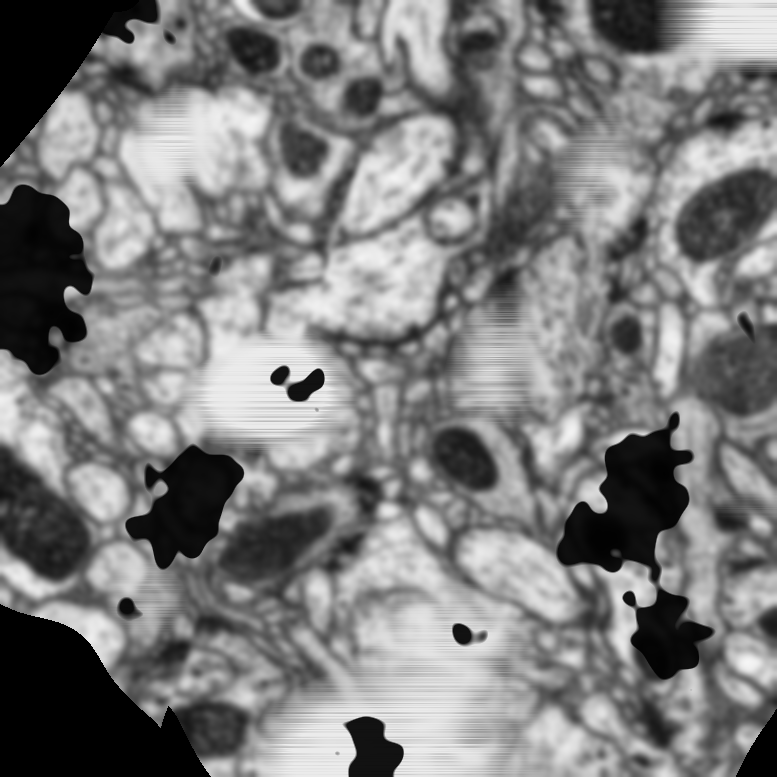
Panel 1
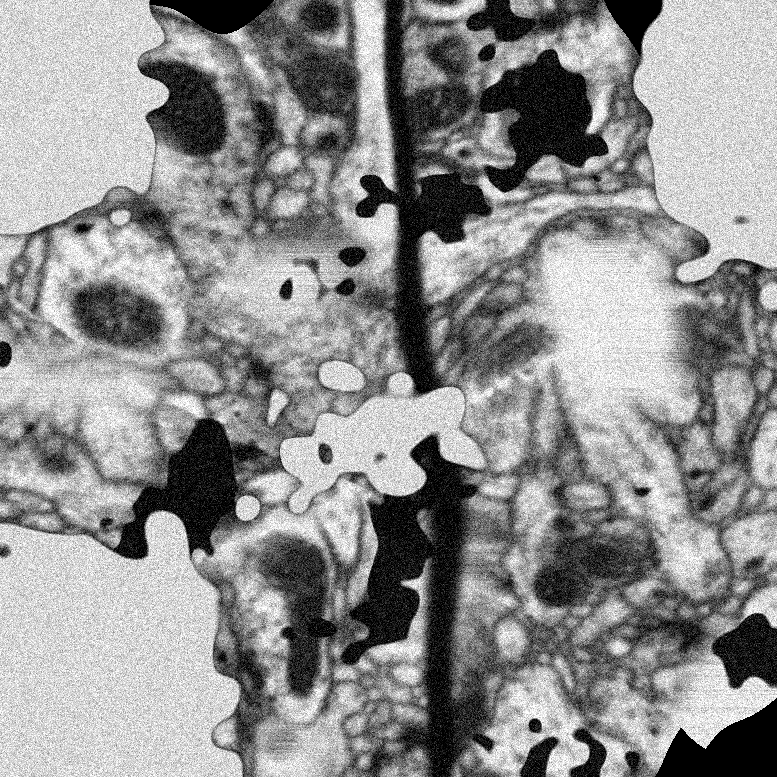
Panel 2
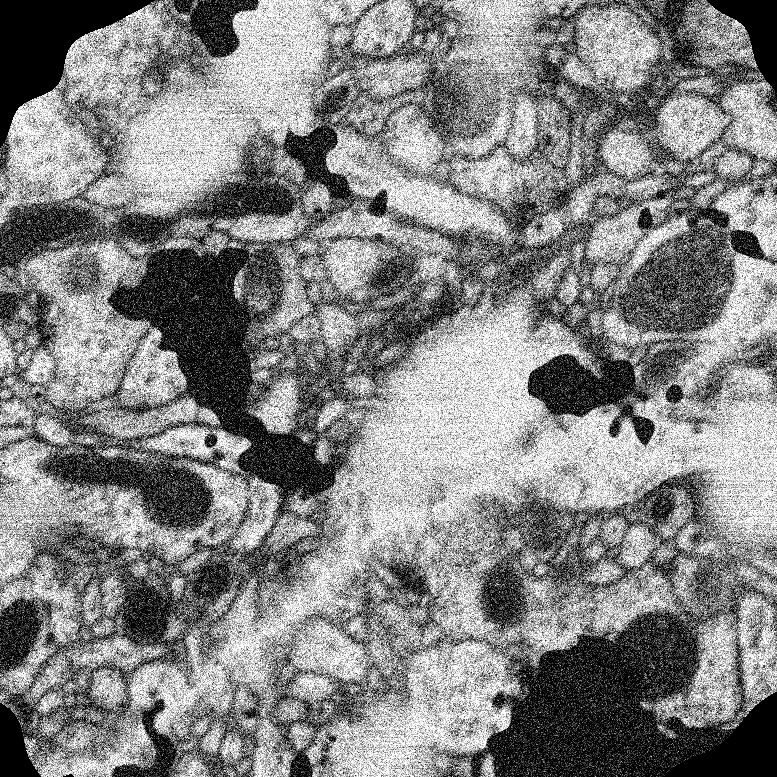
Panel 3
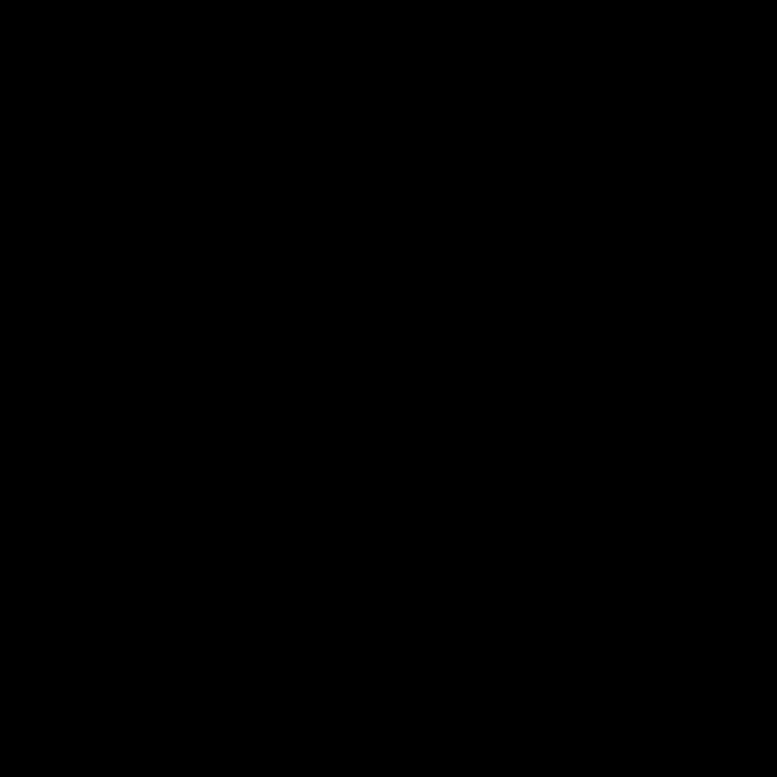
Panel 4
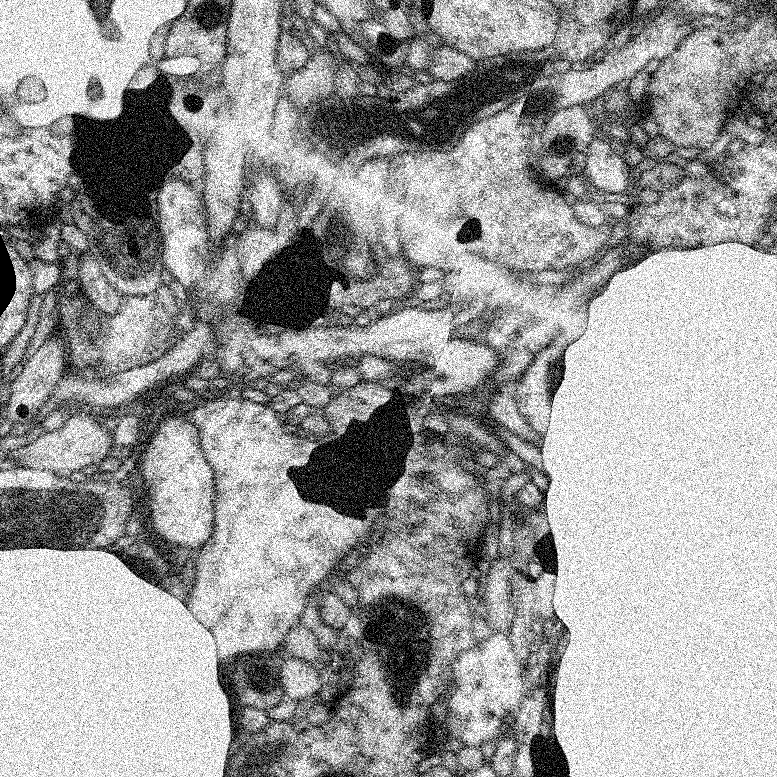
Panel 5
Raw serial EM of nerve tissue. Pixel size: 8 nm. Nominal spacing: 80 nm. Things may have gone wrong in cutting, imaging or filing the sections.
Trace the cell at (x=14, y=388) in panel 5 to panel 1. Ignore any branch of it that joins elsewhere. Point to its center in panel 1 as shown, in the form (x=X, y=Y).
(x=124, y=233)

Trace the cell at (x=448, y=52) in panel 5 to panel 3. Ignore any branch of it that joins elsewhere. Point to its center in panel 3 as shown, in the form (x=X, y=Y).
(x=111, y=191)

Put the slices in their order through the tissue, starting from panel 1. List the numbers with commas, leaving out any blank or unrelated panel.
1, 2, 3, 5

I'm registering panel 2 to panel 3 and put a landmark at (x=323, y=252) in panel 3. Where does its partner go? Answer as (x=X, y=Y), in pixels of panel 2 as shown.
(x=496, y=475)

